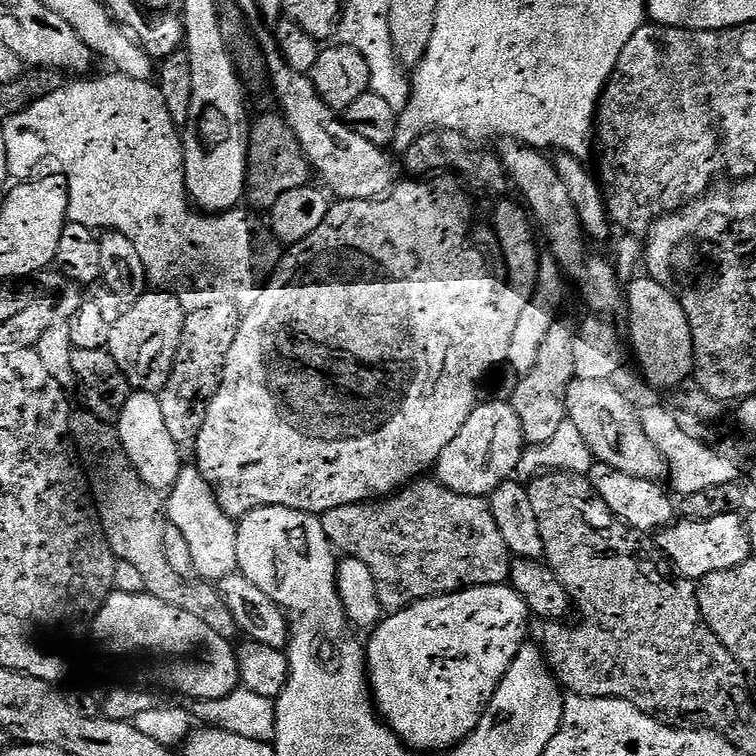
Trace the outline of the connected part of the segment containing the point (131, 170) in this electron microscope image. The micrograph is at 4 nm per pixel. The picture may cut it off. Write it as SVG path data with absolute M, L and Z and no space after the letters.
M119 74L111 75L100 76L97 80L88 80L92 78L73 79L76 80L73 84L72 81L65 83L64 87L54 94L36 100L26 110L20 111L18 115L8 117L3 123L2 135L6 138L9 175L16 180L31 179L35 174L47 169L44 167L48 164L57 166L54 168L55 173L67 178L68 220L73 224L81 224L93 230L113 230L126 234L126 238L130 238L130 242L134 242L134 246L138 250L138 258L142 258L142 262L146 266L149 281L157 289L175 292L180 297L180 301L184 303L185 309L201 308L211 304L217 298L235 297L235 292L240 292L243 288L253 287L252 289L255 289L269 275L274 264L274 259L272 260L271 256L272 248L268 245L270 236L265 225L263 228L254 217L247 216L246 213L240 212L241 210L229 210L215 214L205 214L200 210L194 211L193 205L190 203L188 187L184 184L182 136L178 131L178 125L170 118L170 110L166 110L166 98L162 98L160 89L155 83Z

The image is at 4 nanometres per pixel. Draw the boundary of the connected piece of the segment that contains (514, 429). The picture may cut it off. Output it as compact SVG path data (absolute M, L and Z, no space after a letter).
M495 399L489 404L477 404L470 418L466 418L466 426L458 430L454 442L442 450L435 462L435 479L458 494L491 497L492 491L501 482L513 479L520 456L525 450L523 420L519 409L507 399Z

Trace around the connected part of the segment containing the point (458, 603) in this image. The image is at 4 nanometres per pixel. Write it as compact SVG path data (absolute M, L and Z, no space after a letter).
M508 584L463 588L461 592L451 592L445 596L432 596L429 600L420 600L418 603L410 605L409 608L403 608L400 612L385 615L380 623L371 629L369 636L372 637L367 637L366 640L370 687L377 712L380 713L388 727L414 750L422 748L430 752L441 751L440 753L443 753L449 748L455 748L478 726L478 722L484 717L484 712L488 709L488 703L494 698L502 678L510 670L518 650L529 639L528 620L530 621L530 613L527 601L516 593L515 588Z

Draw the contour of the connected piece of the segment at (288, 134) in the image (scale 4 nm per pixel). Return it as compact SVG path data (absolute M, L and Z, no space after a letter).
M283 115L264 116L260 121L251 125L248 133L248 186L246 189L247 203L256 208L270 210L274 202L282 194L290 190L298 190L313 179L314 173L308 159L304 157L302 146L294 134L294 130Z

